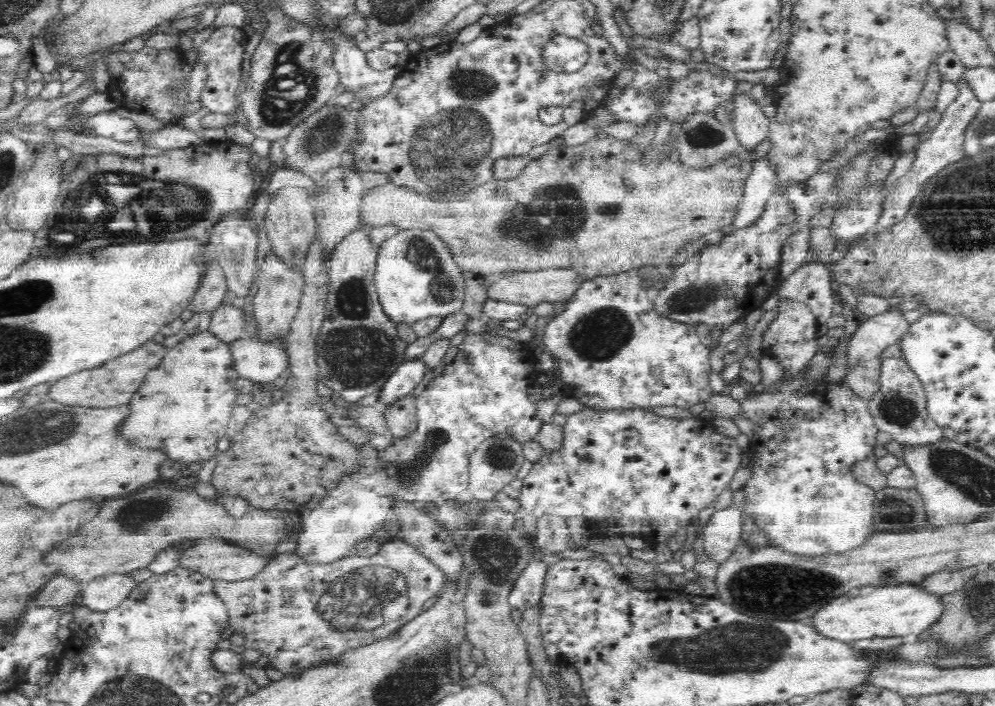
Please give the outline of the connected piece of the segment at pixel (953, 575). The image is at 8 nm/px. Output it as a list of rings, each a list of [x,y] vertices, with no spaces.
[[[968,567],[958,570],[941,570],[929,574],[917,586],[920,586],[922,591],[926,591],[936,596],[942,596],[948,592],[954,592],[958,588],[964,586],[964,582],[974,576],[979,570],[979,567]]]

